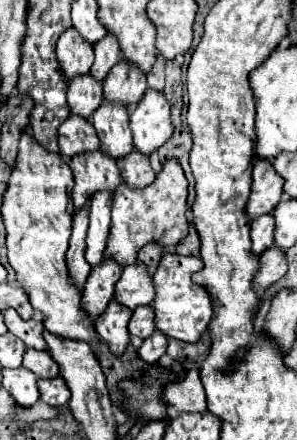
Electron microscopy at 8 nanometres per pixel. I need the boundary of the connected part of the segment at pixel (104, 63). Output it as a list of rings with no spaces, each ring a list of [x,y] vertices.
[[[105,35],[103,41],[95,43],[95,63],[91,67],[91,75],[101,79],[109,73],[109,69],[121,59],[119,55],[119,43],[115,43],[115,39],[111,39],[111,35]]]

